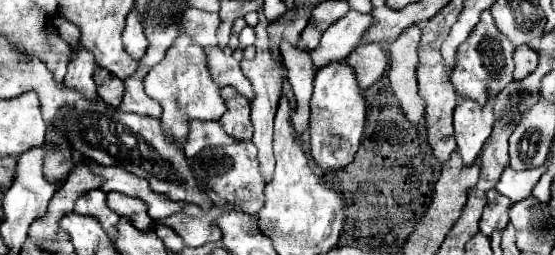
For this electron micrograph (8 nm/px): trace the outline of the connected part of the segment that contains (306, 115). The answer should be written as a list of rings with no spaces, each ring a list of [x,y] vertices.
[[[290,43],[280,45],[280,53],[284,59],[284,67],[288,71],[288,81],[294,89],[296,97],[296,111],[292,115],[292,123],[298,135],[302,135],[308,129],[310,119],[310,97],[314,93],[314,63],[306,51],[300,51],[298,47],[292,47]]]

